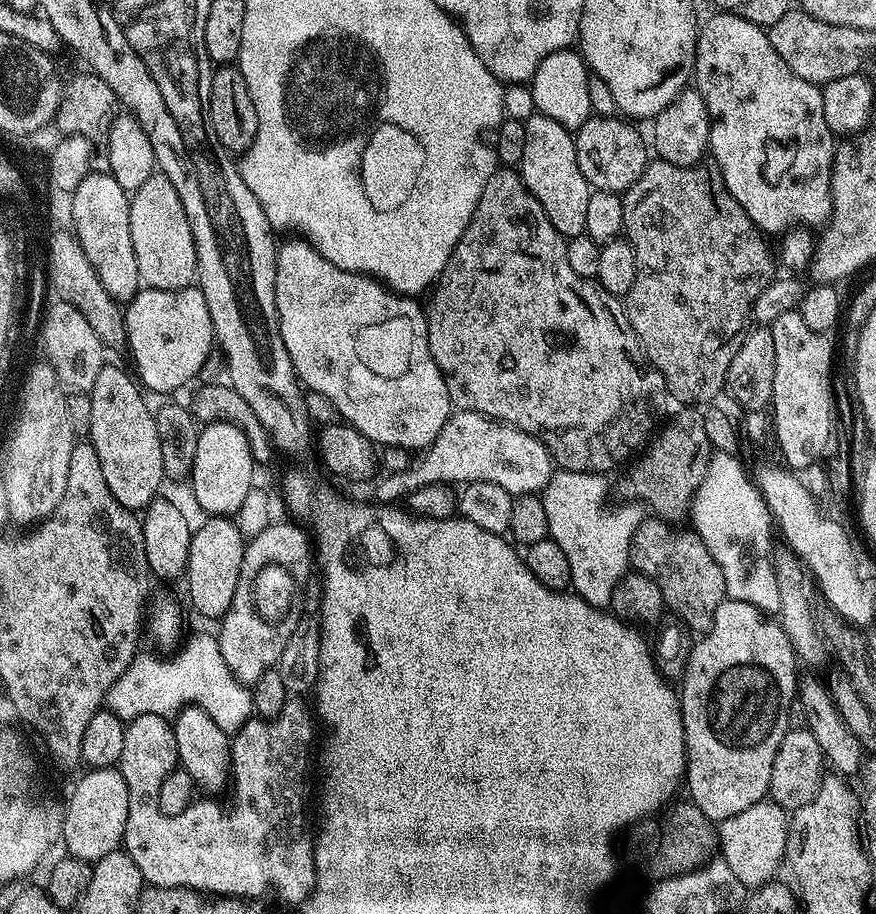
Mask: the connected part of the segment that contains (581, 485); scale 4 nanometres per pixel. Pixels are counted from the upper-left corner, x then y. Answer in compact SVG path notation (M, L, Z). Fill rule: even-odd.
M553 471L545 486L542 499L546 506L548 536L562 546L570 561L571 591L595 608L607 609L618 582L629 571L628 551L634 530L640 525L641 505L628 502L611 516L600 503L608 492L603 475L594 472Z

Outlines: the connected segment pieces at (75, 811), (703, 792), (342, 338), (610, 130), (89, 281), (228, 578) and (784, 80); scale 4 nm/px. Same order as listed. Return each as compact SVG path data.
M119 767L93 768L85 771L85 776L72 788L72 797L66 800L64 810L64 830L62 844L65 844L67 855L95 862L101 860L106 854L117 851L124 843L124 831L126 830L126 810L128 799L126 798L126 778L122 778Z
M724 599L718 610L714 610L710 630L697 640L700 641L689 647L684 674L678 684L684 723L686 788L688 784L687 795L708 819L721 822L768 796L774 754L778 754L778 746L790 727L788 709L796 694L798 657L779 623L750 606L750 602L741 600Z
M306 242L300 244L279 245L276 254L276 277L274 278L274 298L276 299L276 313L280 319L280 333L282 342L286 346L286 354L290 354L290 362L296 371L296 378L309 393L330 398L334 402L334 410L338 410L341 421L345 424L357 428L363 436L370 438L373 444L377 446L388 445L390 447L404 447L409 450L423 450L438 438L442 426L446 426L449 416L454 409L450 402L450 394L446 390L446 382L430 354L428 345L428 321L423 307L416 305L415 299L401 296L399 292L393 292L380 284L379 281L369 276L356 272L346 272L334 266L322 254L318 254L316 248L313 248Z
M589 116L586 123L575 129L578 170L588 179L593 189L602 192L625 193L643 174L650 163L650 152L644 149L644 140L631 128L629 121L616 116Z
M57 227L56 236L49 238L47 283L53 293L57 292L55 295L59 299L74 306L74 310L78 310L78 314L86 318L86 323L94 329L94 334L98 334L98 342L102 342L105 349L112 351L113 348L114 351L123 353L128 342L128 331L124 321L125 309L121 301L115 300L104 289L75 235L67 227L65 228Z
M214 516L205 521L201 528L197 527L193 531L190 542L186 573L188 600L198 615L216 622L223 618L226 610L230 610L230 602L234 602L234 590L238 586L238 574L244 561L246 536L236 529L235 519Z
M717 11L708 21L703 21L696 38L696 67L694 69L694 87L702 94L708 107L708 116L712 119L712 129L708 135L708 147L715 167L719 168L726 182L726 190L742 206L744 213L756 223L761 233L779 234L785 231L793 222L803 222L809 226L820 226L827 221L832 210L830 195L830 179L834 163L834 133L826 126L826 114L822 114L822 91L817 85L806 82L806 78L798 78L782 58L778 58L778 50L770 46L767 31L754 22L746 22L746 18L738 18L729 12Z

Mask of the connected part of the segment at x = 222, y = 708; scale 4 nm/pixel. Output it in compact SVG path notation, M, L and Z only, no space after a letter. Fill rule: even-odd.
M215 635L192 636L188 640L188 645L182 648L179 649L180 657L173 664L159 664L152 656L137 654L130 662L130 666L126 666L126 670L106 693L107 711L114 713L119 720L127 722L142 714L158 714L165 718L172 718L186 706L195 706L210 714L210 718L214 718L214 722L218 722L218 726L224 732L229 734L239 732L245 722L253 719L252 693L234 678L232 671L226 666L219 639Z

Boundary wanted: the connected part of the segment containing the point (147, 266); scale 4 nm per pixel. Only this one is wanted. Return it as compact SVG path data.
M157 170L152 173L136 192L131 193L128 209L130 210L130 242L134 242L134 258L138 262L140 283L145 288L158 290L178 290L191 288L196 280L196 247L190 222L186 218L186 210L182 210L182 198L178 198L178 190Z

